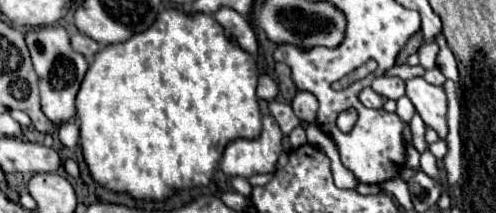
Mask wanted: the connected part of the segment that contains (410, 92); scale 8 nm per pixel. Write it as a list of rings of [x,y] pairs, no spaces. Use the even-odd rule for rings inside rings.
[[[423,77],[407,81],[407,97],[427,127],[435,129],[439,139],[447,137],[447,93],[443,87],[427,83]]]

